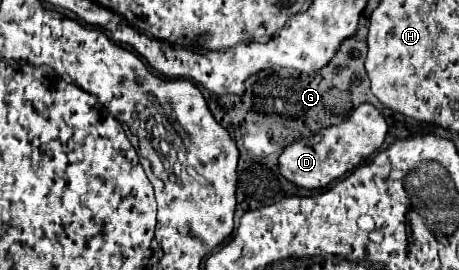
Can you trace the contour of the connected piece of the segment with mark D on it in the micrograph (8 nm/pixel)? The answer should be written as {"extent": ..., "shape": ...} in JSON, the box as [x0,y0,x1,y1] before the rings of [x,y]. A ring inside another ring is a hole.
{"extent":[278,104,388,190],"shape":[[[362,104],[358,110],[354,110],[354,114],[346,122],[342,122],[342,126],[324,128],[312,138],[302,138],[290,144],[278,158],[280,174],[300,188],[308,190],[324,188],[332,180],[356,168],[364,158],[374,154],[382,146],[386,132],[388,126],[380,112],[372,104]]]}

